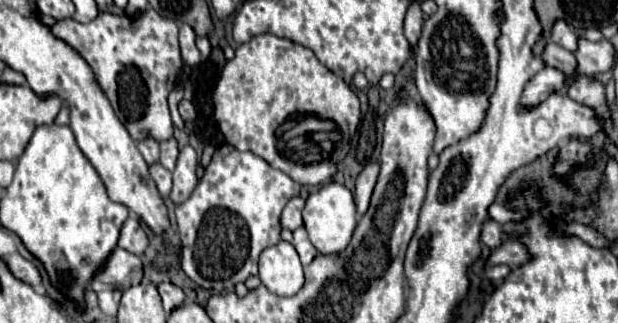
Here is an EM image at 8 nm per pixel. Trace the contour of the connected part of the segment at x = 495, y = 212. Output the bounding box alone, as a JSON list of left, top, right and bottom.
[488,202,525,225]

